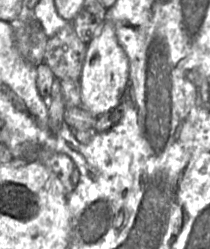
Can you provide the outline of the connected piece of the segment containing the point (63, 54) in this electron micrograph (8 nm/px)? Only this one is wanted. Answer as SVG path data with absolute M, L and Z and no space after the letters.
M72 21L48 38L43 63L58 79L80 81L87 53L87 43L78 36Z

